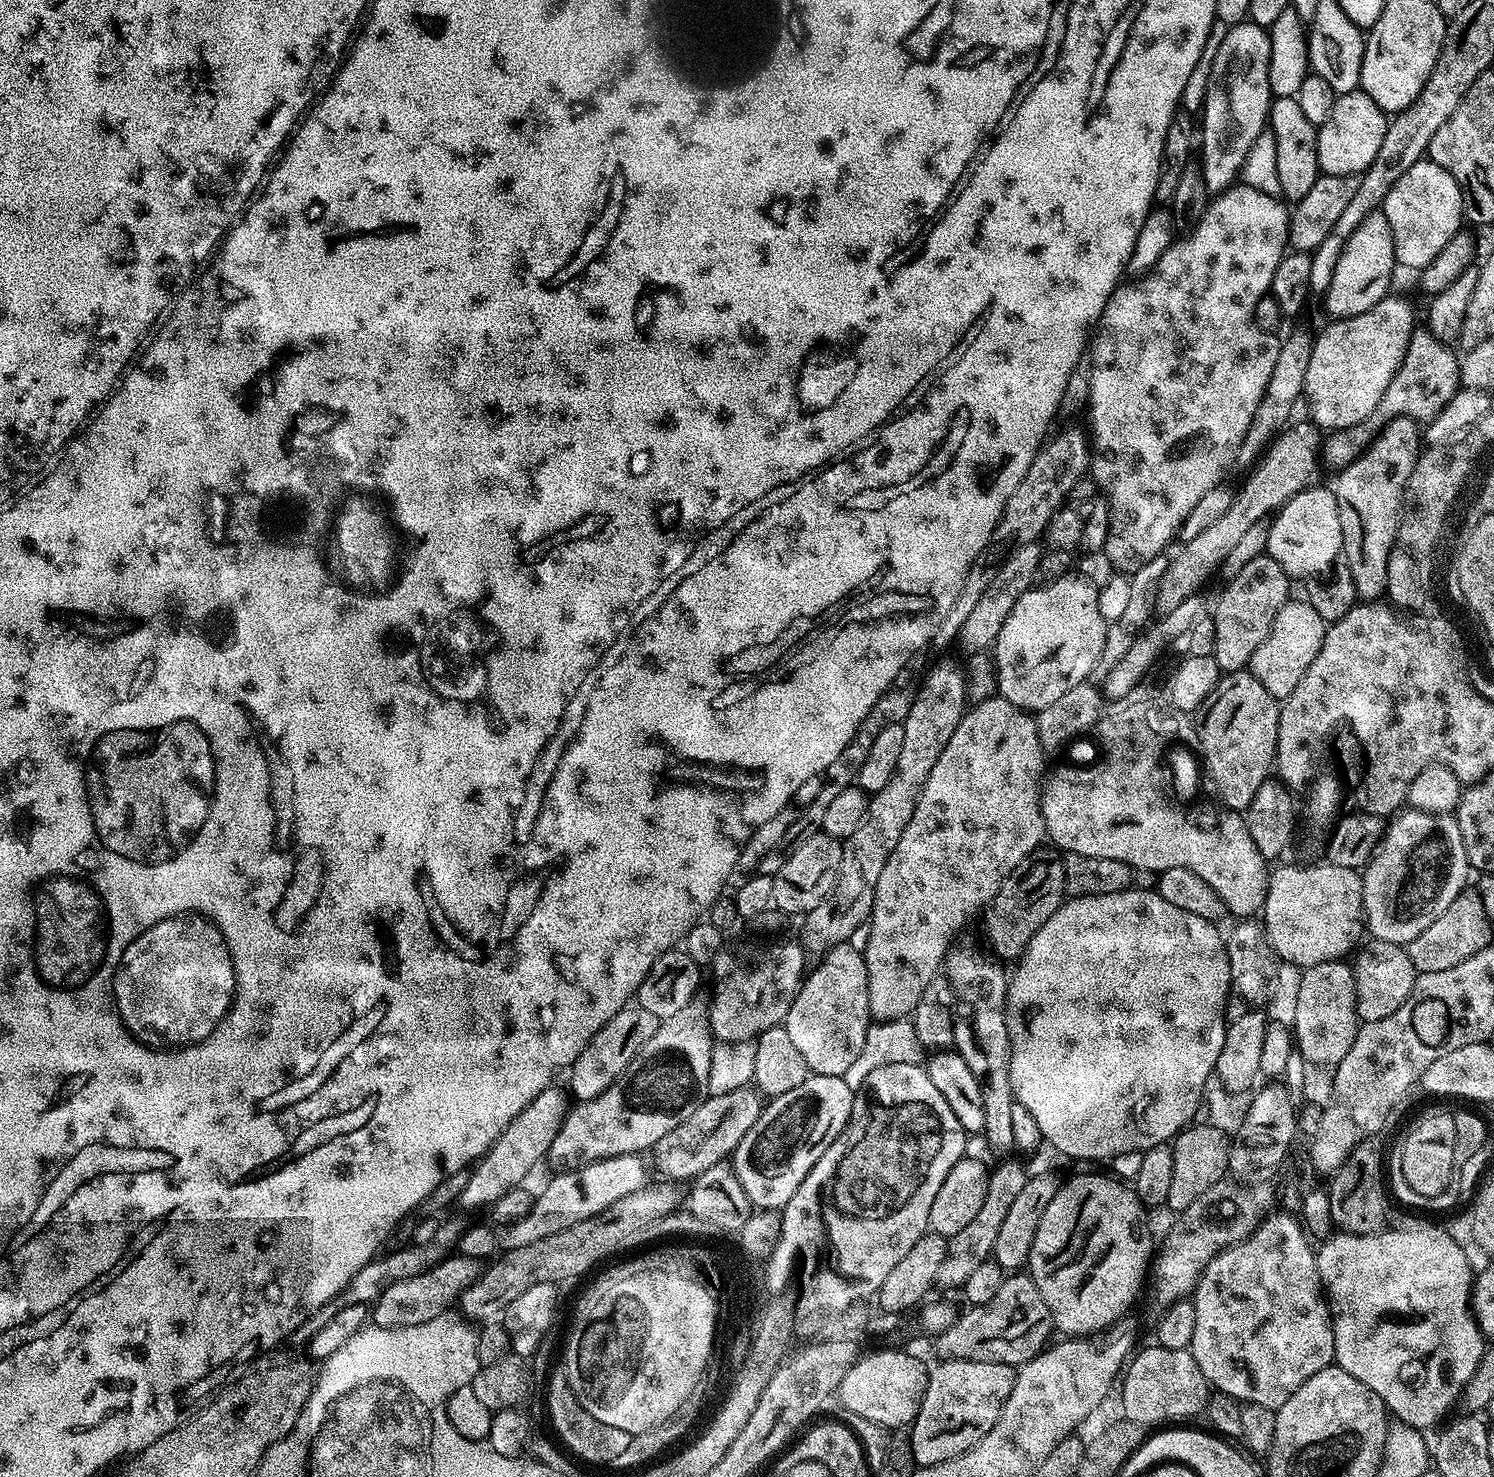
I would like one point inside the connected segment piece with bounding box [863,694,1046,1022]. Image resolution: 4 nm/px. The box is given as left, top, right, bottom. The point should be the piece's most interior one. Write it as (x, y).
(978, 817)

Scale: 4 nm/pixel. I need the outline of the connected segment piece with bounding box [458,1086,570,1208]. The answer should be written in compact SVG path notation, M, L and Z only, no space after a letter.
M549 1086L542 1090L542 1094L538 1094L538 1098L534 1098L534 1102L530 1102L530 1106L526 1106L526 1110L522 1110L522 1114L518 1114L506 1130L502 1130L487 1152L471 1165L468 1181L458 1201L459 1207L478 1208L484 1204L496 1204L502 1194L521 1187L524 1179L542 1164L554 1138L558 1138L558 1130L562 1130L562 1122L568 1117L570 1107L569 1093L563 1087L556 1087Z

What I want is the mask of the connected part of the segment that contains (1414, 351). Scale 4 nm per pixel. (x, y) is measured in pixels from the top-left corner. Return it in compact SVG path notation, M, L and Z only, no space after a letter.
M1417 327L1412 334L1406 358L1402 358L1402 366L1394 374L1390 386L1386 386L1386 394L1382 394L1382 402L1378 402L1376 409L1362 424L1333 431L1329 435L1331 437L1323 441L1323 463L1325 461L1334 467L1334 470L1344 469L1371 444L1373 436L1394 418L1405 416L1417 422L1427 422L1435 418L1462 387L1460 361L1457 353L1452 353L1448 348L1451 347L1445 341L1434 338L1434 334L1428 331L1427 327Z

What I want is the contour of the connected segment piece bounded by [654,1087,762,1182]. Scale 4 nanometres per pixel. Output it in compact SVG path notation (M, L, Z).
M749 1087L728 1094L709 1095L686 1122L670 1130L656 1144L654 1155L658 1170L664 1175L661 1177L674 1182L686 1182L700 1176L710 1166L723 1163L735 1151L746 1131L757 1121L761 1107L759 1093Z

